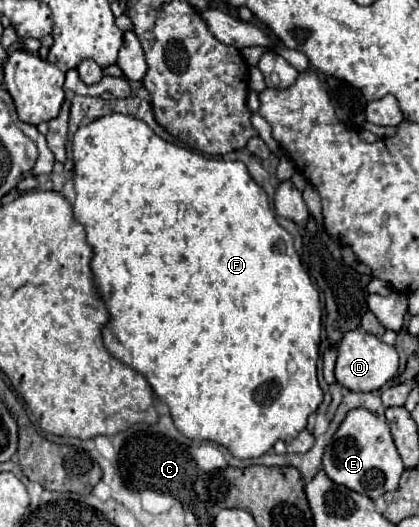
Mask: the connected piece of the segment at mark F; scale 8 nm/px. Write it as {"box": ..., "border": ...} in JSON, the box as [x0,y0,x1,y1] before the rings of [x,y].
{"box":[73,114,323,458],"border":[[[107,114],[103,118],[97,118],[93,122],[89,122],[87,126],[79,126],[79,130],[75,132],[73,136],[73,162],[75,162],[75,192],[77,192],[77,198],[73,202],[73,212],[75,212],[75,220],[81,222],[85,226],[85,232],[87,232],[87,242],[93,246],[93,260],[91,260],[91,268],[93,268],[93,274],[95,274],[95,282],[97,282],[97,288],[99,288],[99,294],[103,296],[103,300],[107,302],[107,310],[111,314],[111,320],[109,324],[103,328],[103,342],[105,342],[105,348],[111,352],[113,358],[117,358],[119,362],[127,364],[129,368],[141,372],[147,382],[151,384],[153,392],[157,394],[157,398],[161,398],[169,410],[171,410],[171,418],[177,426],[177,430],[181,434],[185,434],[187,438],[195,440],[195,442],[217,442],[221,446],[225,446],[235,458],[255,458],[255,456],[263,456],[267,450],[271,450],[271,446],[277,442],[277,440],[285,440],[285,442],[291,442],[307,424],[307,416],[313,414],[319,404],[323,402],[323,390],[319,388],[317,379],[317,361],[320,358],[319,345],[321,336],[321,302],[319,302],[319,292],[315,290],[315,286],[311,284],[311,278],[307,274],[307,270],[303,268],[301,260],[299,260],[299,254],[295,252],[293,254],[293,236],[281,228],[269,208],[269,202],[267,202],[267,194],[263,192],[263,188],[259,184],[255,184],[255,180],[249,176],[247,172],[247,166],[243,162],[225,162],[222,158],[207,157],[199,152],[193,152],[189,148],[183,146],[177,146],[177,144],[169,144],[165,142],[163,138],[155,136],[155,132],[141,120],[133,118],[133,116],[125,116],[125,114]]]}

